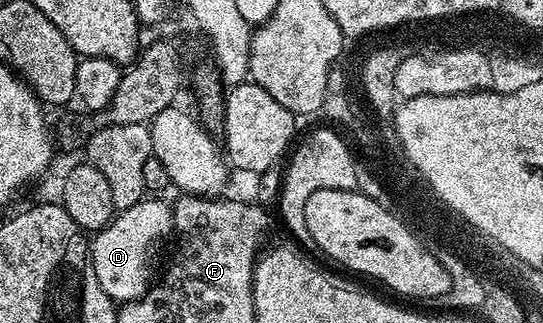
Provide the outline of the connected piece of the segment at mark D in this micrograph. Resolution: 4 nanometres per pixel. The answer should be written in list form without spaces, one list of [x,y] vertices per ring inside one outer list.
[[[146,197],[131,205],[126,211],[117,211],[113,220],[92,236],[89,255],[93,259],[95,277],[103,285],[103,293],[114,304],[130,303],[149,292],[154,282],[153,262],[157,250],[173,231],[173,209],[161,197]]]

